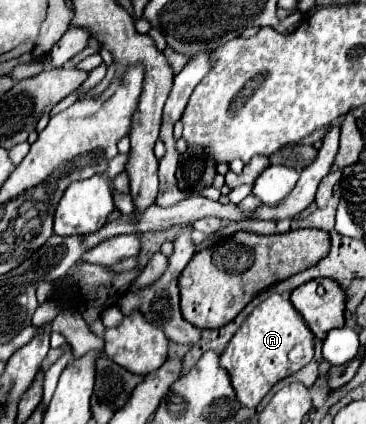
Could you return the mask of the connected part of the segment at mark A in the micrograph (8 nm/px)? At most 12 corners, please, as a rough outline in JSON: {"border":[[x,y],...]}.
{"border":[[271,294],[221,354],[237,400],[255,408],[311,362],[313,332]]}

